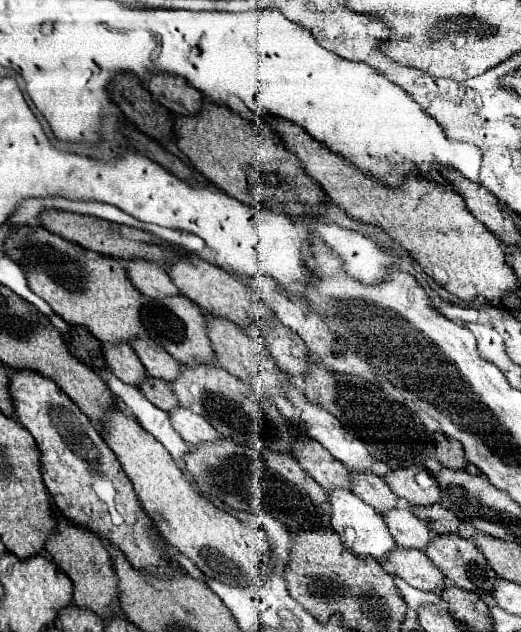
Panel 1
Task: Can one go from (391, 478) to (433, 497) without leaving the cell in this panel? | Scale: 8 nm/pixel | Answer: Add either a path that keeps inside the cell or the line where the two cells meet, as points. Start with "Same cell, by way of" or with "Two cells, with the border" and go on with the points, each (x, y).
Same cell, by way of (431, 498)

